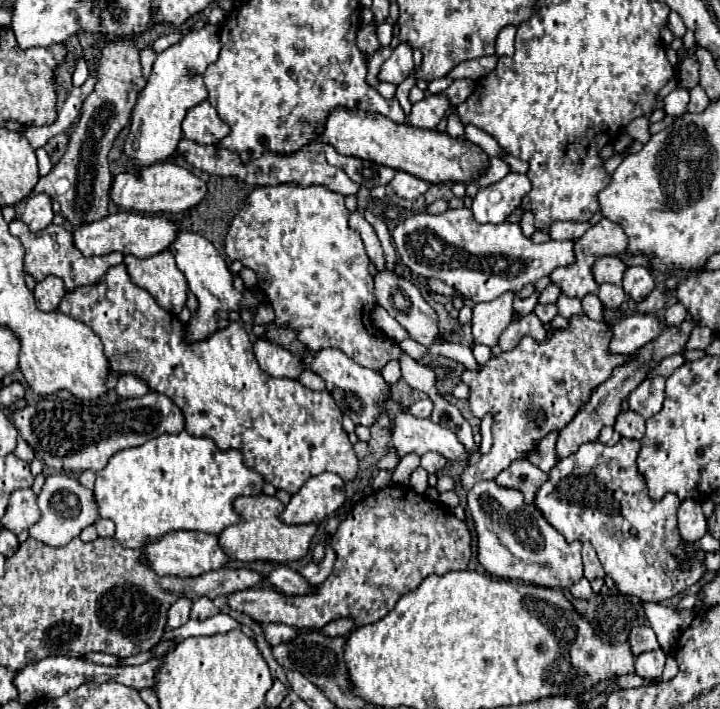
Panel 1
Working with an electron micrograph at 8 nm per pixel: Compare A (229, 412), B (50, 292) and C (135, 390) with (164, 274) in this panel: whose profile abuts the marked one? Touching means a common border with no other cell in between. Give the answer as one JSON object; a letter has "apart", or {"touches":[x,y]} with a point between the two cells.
{"A":{"touches":[148,292]},"B":"apart","C":"apart"}

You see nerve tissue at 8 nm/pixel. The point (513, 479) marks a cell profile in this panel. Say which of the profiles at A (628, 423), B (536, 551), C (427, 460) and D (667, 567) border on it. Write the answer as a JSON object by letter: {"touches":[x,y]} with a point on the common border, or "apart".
{"A":"apart","B":{"touches":[514,488]},"C":"apart","D":{"touches":[540,486]}}

